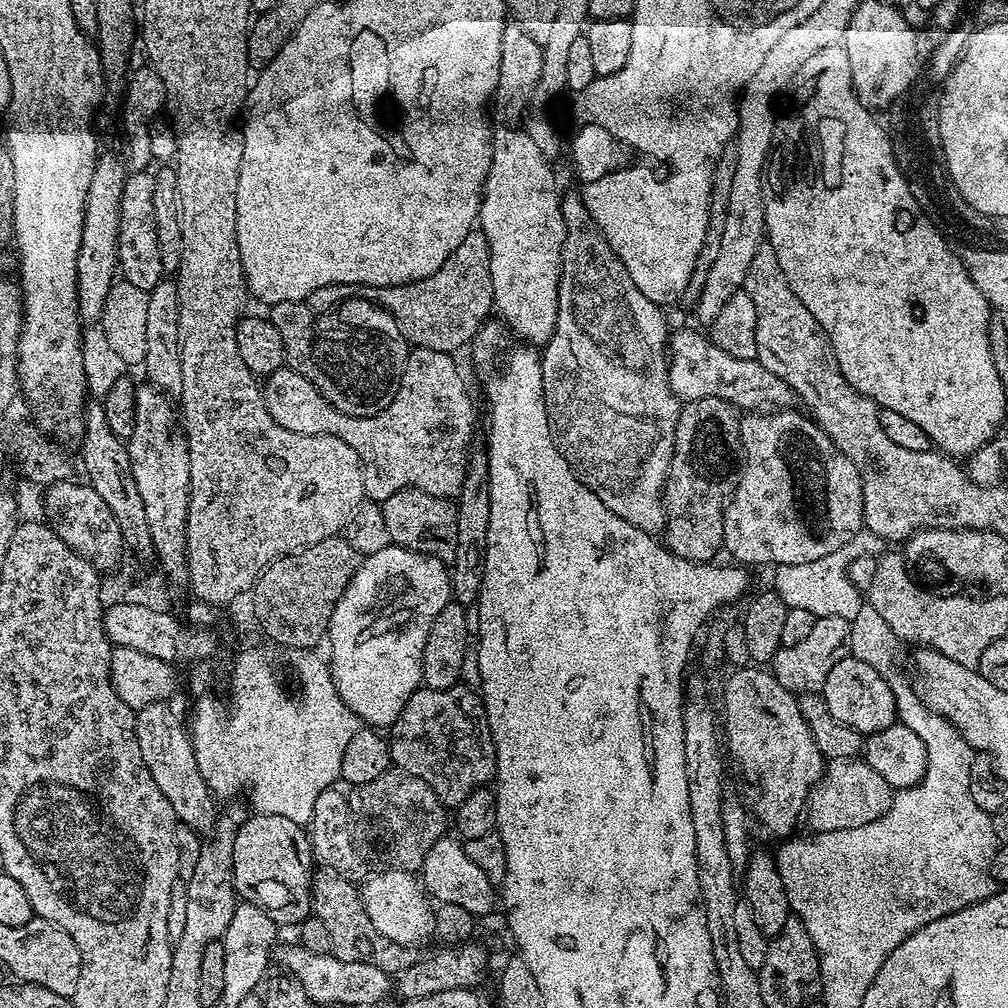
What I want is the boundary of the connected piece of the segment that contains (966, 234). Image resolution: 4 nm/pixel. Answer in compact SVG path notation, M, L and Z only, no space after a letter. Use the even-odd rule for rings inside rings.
M913 130L889 133L892 149L895 152L899 168L911 184L911 194L923 213L932 221L940 232L947 234L949 239L960 241L968 248L993 249L996 232L995 219L974 210L958 193L945 165L941 136L921 136Z

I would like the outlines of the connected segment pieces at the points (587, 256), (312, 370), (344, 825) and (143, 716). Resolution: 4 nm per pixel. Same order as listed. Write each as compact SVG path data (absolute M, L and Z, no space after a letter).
M561 195L560 209L566 226L566 238L562 246L560 281L558 282L558 316L554 322L554 332L550 334L548 343L543 345L540 356L542 390L548 421L552 427L552 434L556 437L557 448L560 449L578 479L590 490L594 490L594 494L598 494L598 498L602 498L602 502L610 510L614 510L614 514L618 514L618 518L626 518L626 522L630 522L630 526L638 526L638 530L643 532L660 534L666 527L664 483L668 481L668 467L674 454L674 434L682 407L681 400L670 390L668 381L670 327L668 328L667 322L664 321L665 309L659 304L650 302L650 298L646 298L646 294L642 294L642 290L638 290L638 286L634 286L634 278L630 278L626 266L622 266L618 254L614 254L610 242L606 242L606 238L598 230L598 226L590 218L590 210L586 210L583 195Z
M278 302L271 305L272 325L282 334L287 367L310 378L314 386L342 414L373 416L390 402L402 382L402 370L408 360L409 345L399 335L375 336L360 328L351 328L331 315L310 311L307 303Z
M389 770L374 782L361 784L339 779L326 786L314 802L312 854L317 865L333 868L349 878L379 868L420 870L434 842L445 839L447 828L449 831L450 816L444 803L414 774Z
M168 702L151 704L136 712L138 750L142 750L142 762L146 762L146 770L150 770L154 782L158 782L158 790L162 790L162 794L166 794L166 802L174 806L177 821L196 832L208 834L216 825L217 801L198 770L185 717L183 720L172 706Z

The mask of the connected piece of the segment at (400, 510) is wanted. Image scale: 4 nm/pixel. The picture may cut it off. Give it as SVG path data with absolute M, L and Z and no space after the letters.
M403 488L390 494L390 498L380 504L380 509L386 518L386 530L390 530L392 543L418 554L452 561L458 534L458 514L456 504L449 497L426 494L426 490L417 488Z

